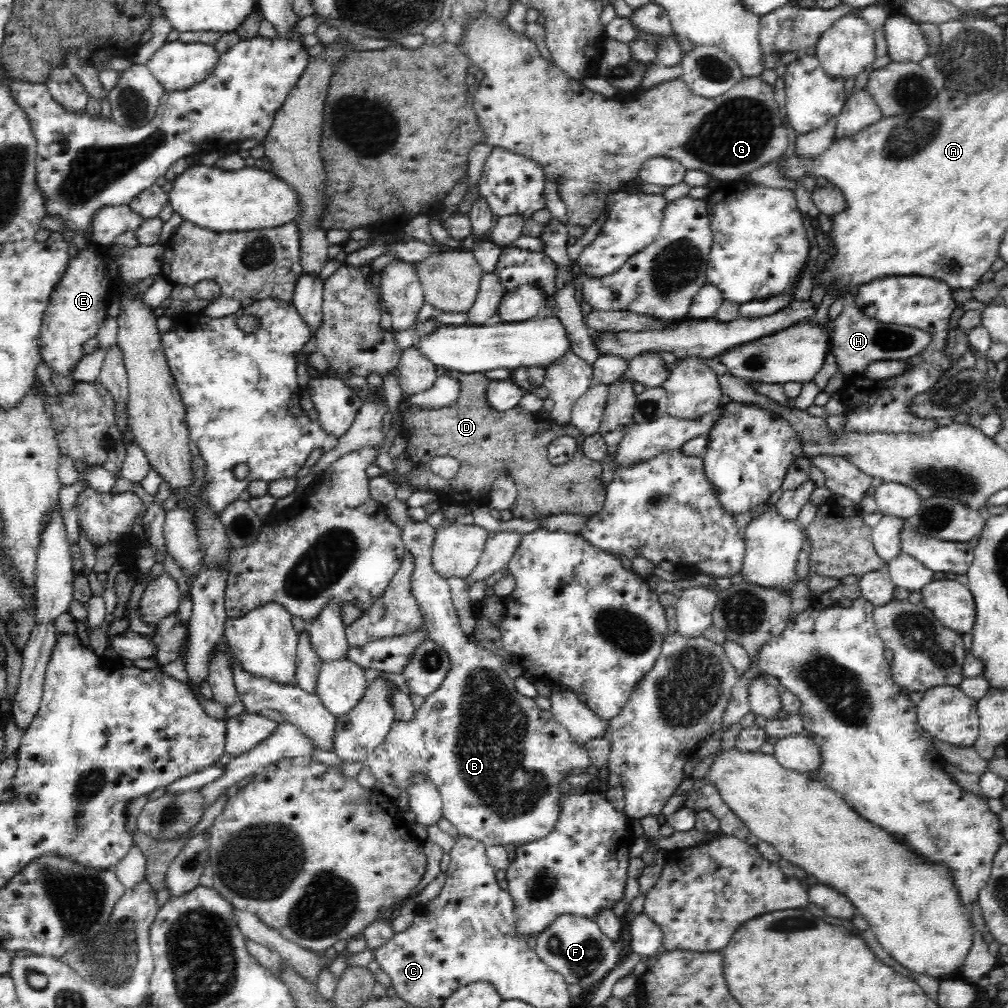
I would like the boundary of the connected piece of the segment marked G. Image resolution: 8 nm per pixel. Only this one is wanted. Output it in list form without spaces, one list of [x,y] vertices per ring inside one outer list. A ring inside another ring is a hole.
[[[478,14],[467,24],[462,35],[459,50],[484,72],[484,82],[474,90],[473,108],[485,134],[485,143],[531,158],[541,165],[548,180],[558,181],[558,194],[566,204],[572,226],[592,226],[606,205],[606,195],[638,177],[646,159],[664,157],[677,160],[688,172],[706,172],[722,186],[742,181],[748,172],[780,158],[787,148],[788,134],[774,99],[773,86],[762,80],[760,74],[744,77],[730,90],[714,98],[694,94],[679,76],[640,91],[638,100],[606,100],[606,96],[568,78],[553,61],[544,59],[534,42],[524,34],[514,33],[507,21],[498,22],[485,14]]]

